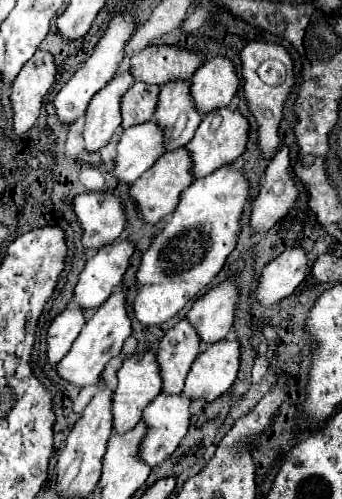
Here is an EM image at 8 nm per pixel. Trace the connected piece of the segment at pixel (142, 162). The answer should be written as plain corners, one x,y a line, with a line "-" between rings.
153,123
125,129
117,143
113,177
127,185
137,181
161,157
157,155
157,143
161,143
161,135
157,135

